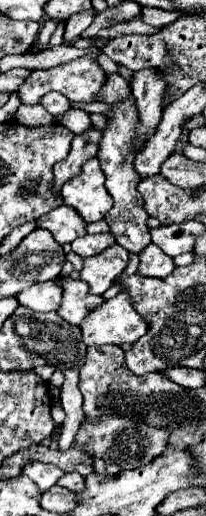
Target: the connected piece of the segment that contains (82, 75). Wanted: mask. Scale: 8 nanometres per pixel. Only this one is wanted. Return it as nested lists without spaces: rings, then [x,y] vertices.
[[[89,55],[89,57],[81,57],[71,63],[51,67],[51,69],[31,71],[31,75],[19,87],[19,97],[21,97],[21,103],[35,105],[45,93],[57,91],[65,95],[69,101],[95,101],[95,95],[103,87],[103,81],[105,81],[105,71],[97,65],[97,55]]]

